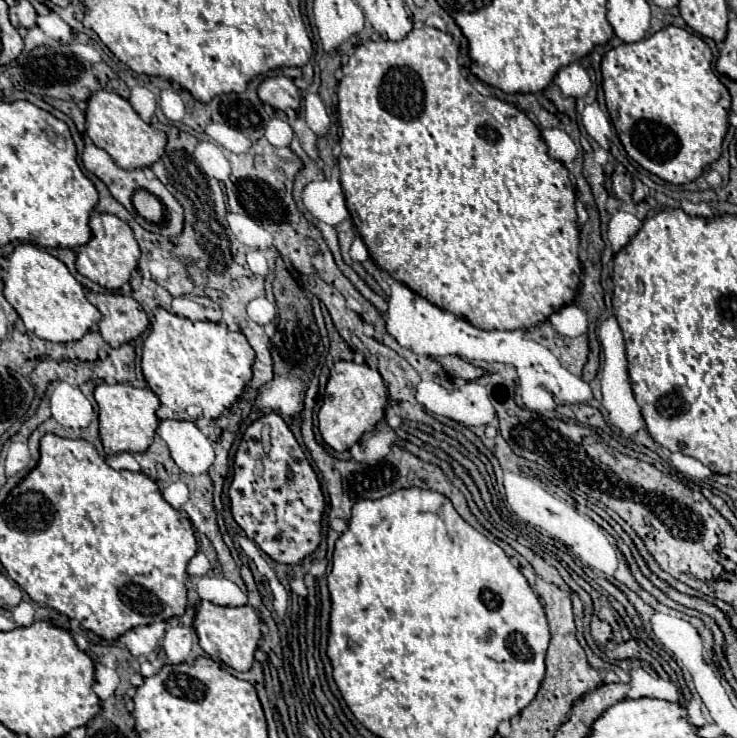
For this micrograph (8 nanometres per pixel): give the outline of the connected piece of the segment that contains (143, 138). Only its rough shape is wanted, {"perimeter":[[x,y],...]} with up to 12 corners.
{"perimeter":[[115,92],[87,100],[85,128],[123,170],[147,168],[167,136]]}

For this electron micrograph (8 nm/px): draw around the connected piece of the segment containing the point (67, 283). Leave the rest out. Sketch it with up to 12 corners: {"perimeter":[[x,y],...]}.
{"perimeter":[[13,250],[7,302],[41,340],[75,342],[101,320],[67,266]]}

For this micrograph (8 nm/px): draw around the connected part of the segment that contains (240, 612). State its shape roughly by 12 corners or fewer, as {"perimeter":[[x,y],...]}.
{"perimeter":[[201,600],[199,646],[247,672],[261,638],[253,606]]}

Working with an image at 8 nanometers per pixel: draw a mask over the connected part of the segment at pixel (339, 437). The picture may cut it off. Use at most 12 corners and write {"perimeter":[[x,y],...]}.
{"perimeter":[[335,362],[319,408],[323,442],[345,452],[373,432],[387,386],[367,364]]}

